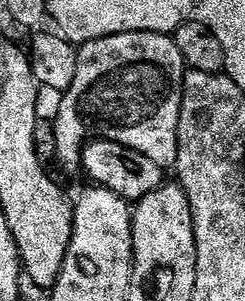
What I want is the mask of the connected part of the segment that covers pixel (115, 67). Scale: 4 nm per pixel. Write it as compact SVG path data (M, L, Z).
M119 33L118 35L110 35L102 39L87 41L85 45L79 46L78 75L74 75L74 83L68 88L68 92L59 98L60 110L56 113L56 153L60 156L60 161L64 164L65 171L77 174L81 172L84 147L92 138L122 143L126 148L146 155L146 159L154 159L154 163L165 167L175 166L176 160L178 159L178 135L176 132L180 126L185 72L186 66L182 59L182 51L178 51L175 36L167 33Z

